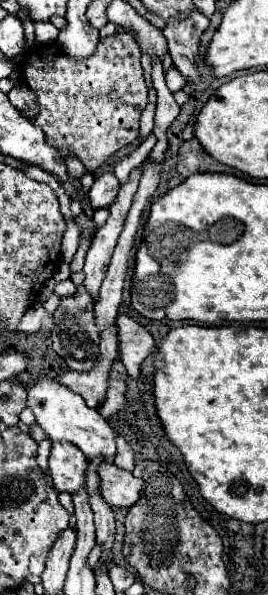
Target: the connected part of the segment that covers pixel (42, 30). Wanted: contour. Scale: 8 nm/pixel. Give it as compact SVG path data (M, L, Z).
M36 22L36 40L38 42L54 42L56 36L60 34L60 30L52 24L52 22Z

